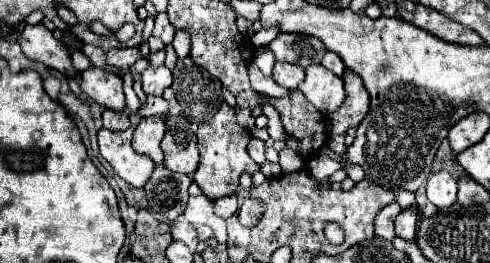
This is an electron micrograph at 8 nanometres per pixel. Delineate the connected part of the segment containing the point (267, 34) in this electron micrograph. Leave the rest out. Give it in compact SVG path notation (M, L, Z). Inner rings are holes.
M267 27L267 29L261 29L261 31L257 31L253 37L251 37L251 41L253 41L253 45L257 45L257 47L265 47L265 45L269 45L275 37L277 37L277 33L279 33L281 29L279 27Z

